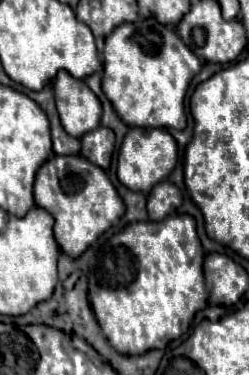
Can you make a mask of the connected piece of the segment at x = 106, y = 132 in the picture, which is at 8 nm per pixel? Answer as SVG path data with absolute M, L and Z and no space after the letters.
M97 127L81 137L81 157L107 169L111 165L111 155L115 147L115 135L107 127Z

